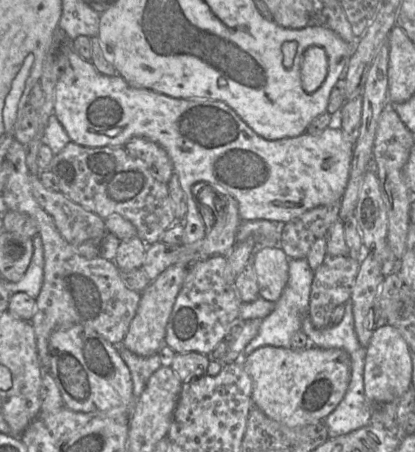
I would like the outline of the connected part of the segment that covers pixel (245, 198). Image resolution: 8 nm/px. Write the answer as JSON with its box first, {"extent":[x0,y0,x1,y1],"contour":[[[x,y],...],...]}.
{"extent":[53,50,354,244],"contour":[[[75,50],[69,53],[67,64],[56,83],[53,113],[70,140],[85,147],[125,146],[133,137],[144,137],[165,149],[186,196],[183,244],[203,239],[215,223],[212,211],[200,206],[192,194],[192,186],[196,182],[208,183],[217,195],[225,193],[233,197],[242,221],[265,219],[287,223],[308,210],[341,201],[349,180],[354,145],[345,138],[341,128],[327,127],[319,134],[305,132],[297,137],[267,140],[256,134],[223,101],[202,97],[174,98],[131,86],[119,74],[99,73],[91,61],[83,59]]]}

